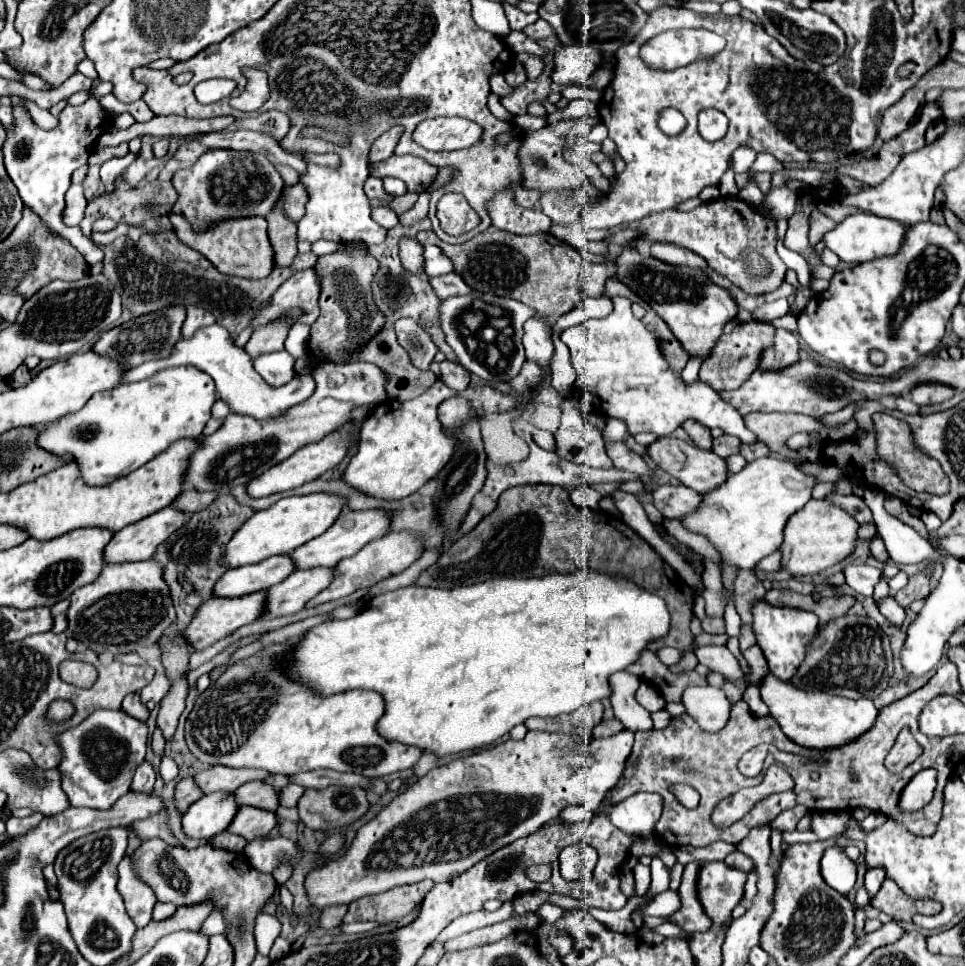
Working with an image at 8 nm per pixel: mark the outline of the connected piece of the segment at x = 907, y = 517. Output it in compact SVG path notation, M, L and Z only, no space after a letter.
M886 496L884 506L886 506L886 510L888 510L892 516L900 518L904 524L910 524L916 532L920 532L924 538L928 538L928 532L926 532L926 526L922 524L922 520L916 518L916 516L912 516L912 514L908 514L908 506L906 506L904 502L900 502L900 498Z

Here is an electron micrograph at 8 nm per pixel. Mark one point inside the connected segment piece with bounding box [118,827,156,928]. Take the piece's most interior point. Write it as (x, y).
(138, 897)

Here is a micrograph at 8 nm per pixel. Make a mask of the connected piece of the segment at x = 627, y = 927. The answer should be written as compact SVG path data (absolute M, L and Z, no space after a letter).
M634 896L628 900L623 909L605 911L598 908L588 909L588 913L606 927L618 933L631 934L636 931L634 922L630 919L632 911L644 901L644 896Z

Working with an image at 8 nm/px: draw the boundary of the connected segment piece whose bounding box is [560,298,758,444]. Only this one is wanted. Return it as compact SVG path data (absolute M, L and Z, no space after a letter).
M612 298L612 302L614 302L614 312L608 318L584 320L576 326L566 328L560 334L560 340L570 348L570 360L576 370L576 386L582 392L594 394L600 400L596 406L600 414L608 414L624 420L632 436L638 432L654 432L658 436L668 436L682 422L696 420L706 428L722 428L726 430L726 434L738 436L744 444L758 442L756 434L746 428L742 416L736 414L736 408L728 406L706 382L696 380L694 384L686 384L678 374L674 374L674 370L670 370L666 356L660 352L660 338L656 338L656 334L652 334L640 320L634 318L628 298Z

